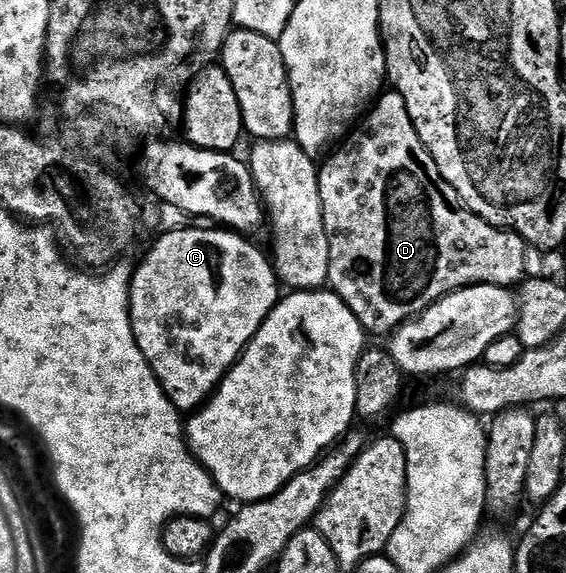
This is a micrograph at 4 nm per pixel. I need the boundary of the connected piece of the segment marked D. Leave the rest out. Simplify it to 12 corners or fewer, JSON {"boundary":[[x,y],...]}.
{"boundary":[[385,90],[323,160],[327,286],[391,336],[530,251]]}

